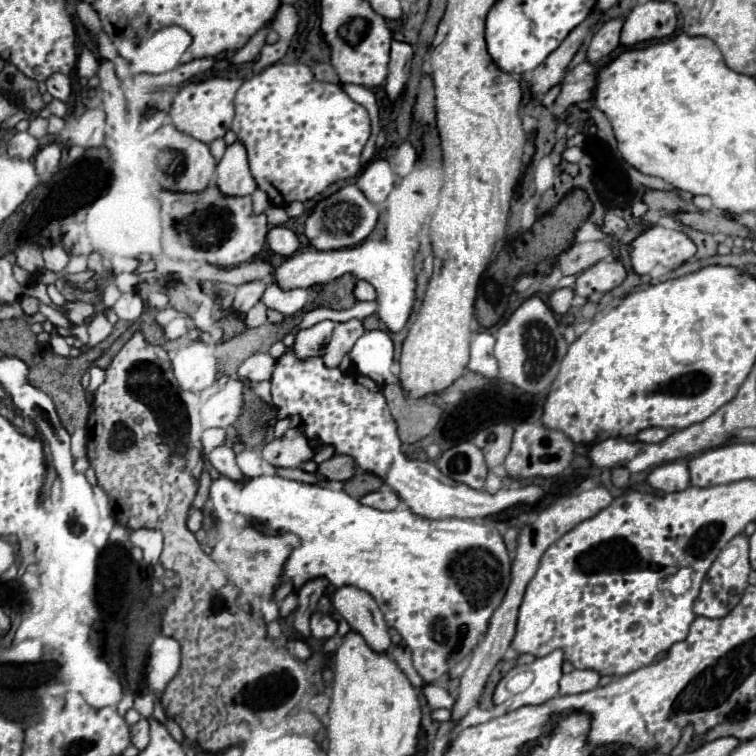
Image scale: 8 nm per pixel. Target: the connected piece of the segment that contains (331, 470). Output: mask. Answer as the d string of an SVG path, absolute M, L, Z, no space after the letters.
M332 456L330 460L322 462L316 470L316 474L320 474L326 480L336 480L336 482L344 482L354 474L354 464L352 458L348 456Z

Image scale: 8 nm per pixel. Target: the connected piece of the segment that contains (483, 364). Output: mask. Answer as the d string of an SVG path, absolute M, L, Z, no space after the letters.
M478 332L472 340L472 350L470 350L470 362L468 368L472 372L478 372L486 378L496 378L498 376L498 364L492 354L496 338L490 332Z

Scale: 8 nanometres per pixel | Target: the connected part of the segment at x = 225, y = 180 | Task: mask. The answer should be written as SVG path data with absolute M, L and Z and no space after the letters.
M240 140L230 144L218 162L216 186L228 196L244 196L256 190L256 182L248 166L248 154Z

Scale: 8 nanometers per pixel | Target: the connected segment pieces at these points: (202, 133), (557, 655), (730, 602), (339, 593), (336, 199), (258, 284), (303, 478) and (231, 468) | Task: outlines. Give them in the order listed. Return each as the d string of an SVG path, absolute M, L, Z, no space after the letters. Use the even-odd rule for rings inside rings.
M208 78L202 82L190 82L184 84L172 104L172 124L180 128L182 132L188 132L196 140L212 142L216 138L222 138L226 130L230 128L232 116L234 116L234 94L240 88L242 80L228 80L228 78Z
M556 650L556 652L550 652L548 656L536 658L532 664L516 666L498 682L498 688L494 692L494 704L508 702L508 710L518 710L522 706L540 706L540 704L556 698L558 682L562 678L562 662L564 662L564 654L562 654L562 650ZM524 670L534 672L534 682L520 694L508 692L506 682L514 674L524 672Z
M740 534L730 544L740 548L740 556L730 568L714 564L708 570L698 600L694 602L696 616L704 616L704 618L726 616L730 608L736 608L748 586L748 574L752 570L748 558L748 536Z
M344 586L332 594L332 606L356 632L362 634L372 650L386 652L390 648L390 632L386 620L372 596L360 592L358 588Z
M346 184L332 196L316 202L310 216L304 222L304 236L308 238L310 246L316 250L336 250L336 248L350 248L368 238L374 230L378 220L378 208L360 192L358 186Z
M254 280L254 282L246 282L246 284L238 286L236 296L234 296L234 302L232 302L234 312L246 314L246 312L262 298L266 286L268 286L268 284L266 284L264 280Z
M278 468L278 474L282 474L282 476L288 476L288 478L292 478L292 480L300 480L300 482L318 482L318 480L322 480L320 476L314 476L314 474L306 474L306 472L302 472L300 468L296 468L296 470L288 470L288 468Z
M222 444L222 446L214 448L214 450L208 454L208 458L210 458L212 466L214 466L220 474L232 476L232 480L244 480L244 478L246 478L246 476L238 470L236 460L234 460L234 450L232 450L230 446Z

